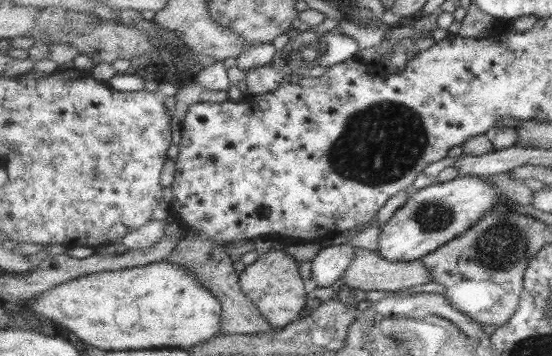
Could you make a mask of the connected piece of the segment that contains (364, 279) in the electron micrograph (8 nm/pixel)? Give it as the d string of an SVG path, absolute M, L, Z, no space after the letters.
M358 248L355 261L345 272L344 283L349 291L385 291L394 294L401 289L425 285L431 275L424 261L389 261L378 252Z

